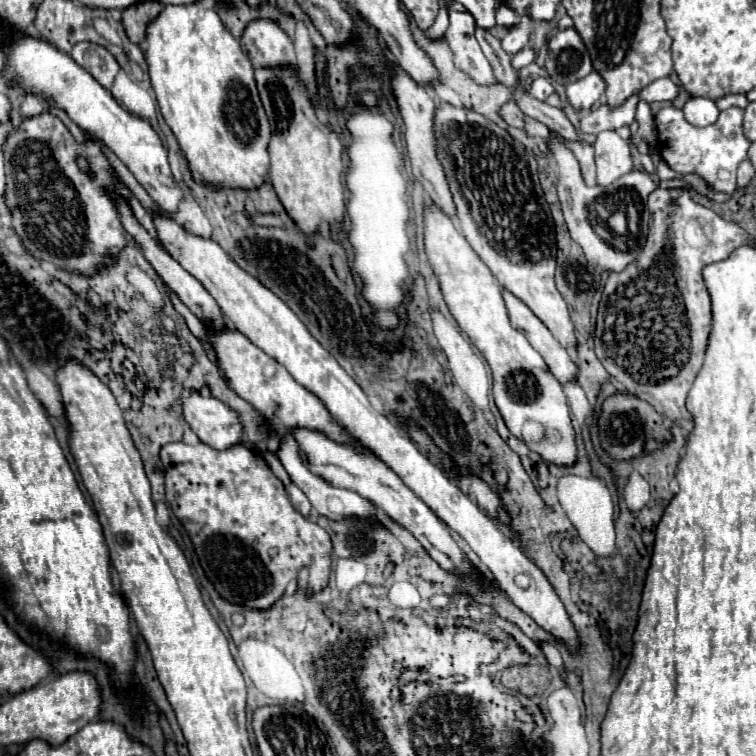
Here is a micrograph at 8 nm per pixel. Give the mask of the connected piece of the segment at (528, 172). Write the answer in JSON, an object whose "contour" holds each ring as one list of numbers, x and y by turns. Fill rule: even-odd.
{"contour":[[440,104,434,118,434,132,438,142,438,156,444,166,450,192,458,210,458,226,466,236,468,244,472,244,474,252,480,260,490,268,500,286,512,292,516,298,524,300,524,304,544,322,544,326,556,336,556,340,566,348,574,350,576,328,570,320,568,306,554,284,554,268,556,268,556,236,554,222,550,216,550,208,544,200,544,192,538,182,538,168,532,152,512,140,510,134,484,116,472,110,458,110,450,104]]}

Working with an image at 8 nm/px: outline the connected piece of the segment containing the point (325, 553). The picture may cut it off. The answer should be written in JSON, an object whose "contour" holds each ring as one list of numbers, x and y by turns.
{"contour":[[170,442,160,450,160,460,166,472,166,500,190,534,206,576,226,600,258,610,270,608,286,592,288,582,298,578,310,556,314,556,314,564,310,566,308,588,316,592,328,584,332,562,328,532,294,510,284,484,274,476,262,456,246,446,214,450,206,444,190,446,184,442]]}

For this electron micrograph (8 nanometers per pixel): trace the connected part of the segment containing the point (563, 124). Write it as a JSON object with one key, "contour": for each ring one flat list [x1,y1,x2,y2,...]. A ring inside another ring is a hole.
{"contour":[[518,92,516,100,518,100,520,110,526,116,530,116,530,118,546,124,550,130,554,130,556,134,560,134,568,142,582,142,580,136,578,136,578,132,576,132,576,128,572,126,572,122,558,108,548,106,546,102,540,102,540,100,532,98,526,92]]}

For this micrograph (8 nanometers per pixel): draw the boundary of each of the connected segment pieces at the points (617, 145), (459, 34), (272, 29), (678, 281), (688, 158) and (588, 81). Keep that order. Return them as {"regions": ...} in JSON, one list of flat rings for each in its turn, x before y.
{"regions":[[[606,130,596,136,594,152,596,152,596,168,598,168,600,186,608,186,620,176,634,170,628,142,622,140,614,130]],[[450,12,446,40,454,52,454,62,458,68,468,72,478,84,494,84,496,78,492,74,492,68,474,38,474,26,476,22,472,14]],[[272,18,252,20,242,38,242,48,252,58,256,68,260,66,290,66,296,68,296,54,290,36]],[[658,188,648,200,652,222,644,250,636,264,628,264,624,272,610,272,604,286,604,298,598,308,596,320,596,356,608,374,620,382,630,394,646,400,672,422,690,418,684,402,686,394,702,368,704,350,712,326,710,296,702,280,702,268,710,262,724,260,734,248,748,242,748,234,734,222,722,220,710,208,696,204,688,188]],[[668,106,656,112,656,130,658,130,658,150,666,164,680,172,694,172,708,182,714,192,734,194,736,190,736,168,748,156,750,140,744,136,742,128,742,108,728,108,720,112,720,118,706,128,696,128,686,122,682,110]],[[592,70,586,78,580,78,574,84,568,84,566,94,574,108,588,110,594,102,598,102,604,96,604,88,606,88,604,78,596,70]]]}

